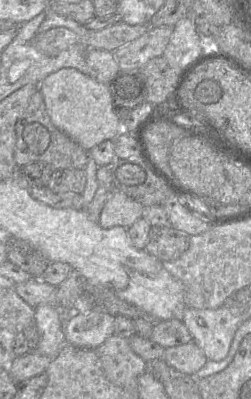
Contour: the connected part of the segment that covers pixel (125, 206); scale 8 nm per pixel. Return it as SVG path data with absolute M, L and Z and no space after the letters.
M114 190L106 200L98 224L102 228L122 226L129 228L142 217L144 206L123 191Z

